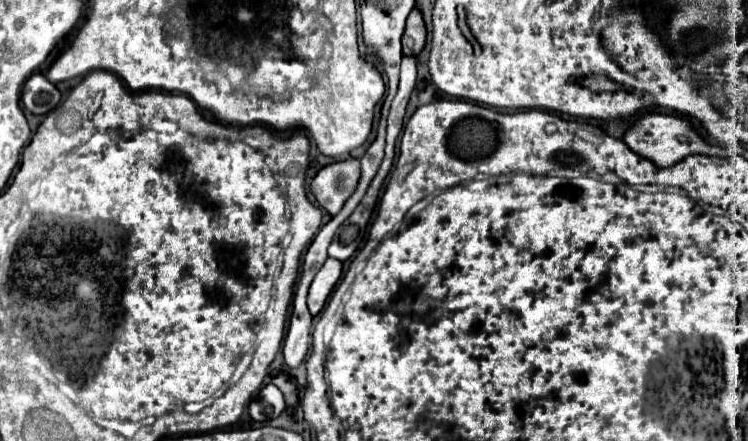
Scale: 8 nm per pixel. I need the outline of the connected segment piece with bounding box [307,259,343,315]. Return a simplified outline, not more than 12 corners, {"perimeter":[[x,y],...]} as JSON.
{"perimeter":[[327,259],[309,289],[311,315],[323,309],[341,277],[341,261]]}

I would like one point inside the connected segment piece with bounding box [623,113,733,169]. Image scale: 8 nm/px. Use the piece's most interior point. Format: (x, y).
(663, 139)

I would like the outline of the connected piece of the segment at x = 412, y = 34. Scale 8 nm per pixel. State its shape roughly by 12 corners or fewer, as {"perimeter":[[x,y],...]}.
{"perimeter":[[419,9],[407,17],[403,53],[419,55],[425,45],[425,23]]}

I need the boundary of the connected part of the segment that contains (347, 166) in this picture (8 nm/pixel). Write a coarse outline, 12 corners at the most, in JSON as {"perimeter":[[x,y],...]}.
{"perimeter":[[359,161],[323,167],[311,181],[317,203],[337,215],[359,179]]}

